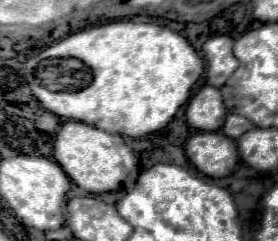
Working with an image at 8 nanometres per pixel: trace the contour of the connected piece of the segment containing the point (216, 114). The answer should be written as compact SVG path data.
M204 86L194 94L186 108L186 120L192 128L212 132L220 130L226 118L226 108L222 104L222 96L218 88Z

